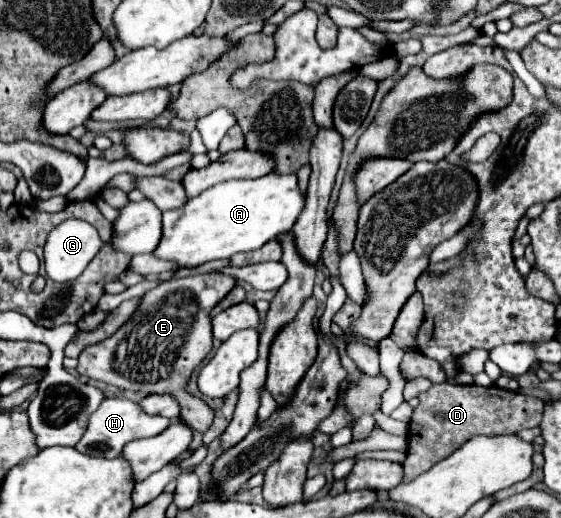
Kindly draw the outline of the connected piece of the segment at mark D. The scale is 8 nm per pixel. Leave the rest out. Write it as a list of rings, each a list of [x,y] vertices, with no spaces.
[[[433,384],[427,392],[421,392],[419,406],[409,424],[409,452],[403,464],[405,478],[413,480],[415,476],[427,472],[433,464],[453,454],[459,446],[463,446],[473,436],[501,436],[515,434],[523,428],[535,428],[543,416],[543,402],[531,402],[529,396],[521,396],[519,392],[501,390],[497,386],[481,388],[481,386],[455,386],[455,384]]]

